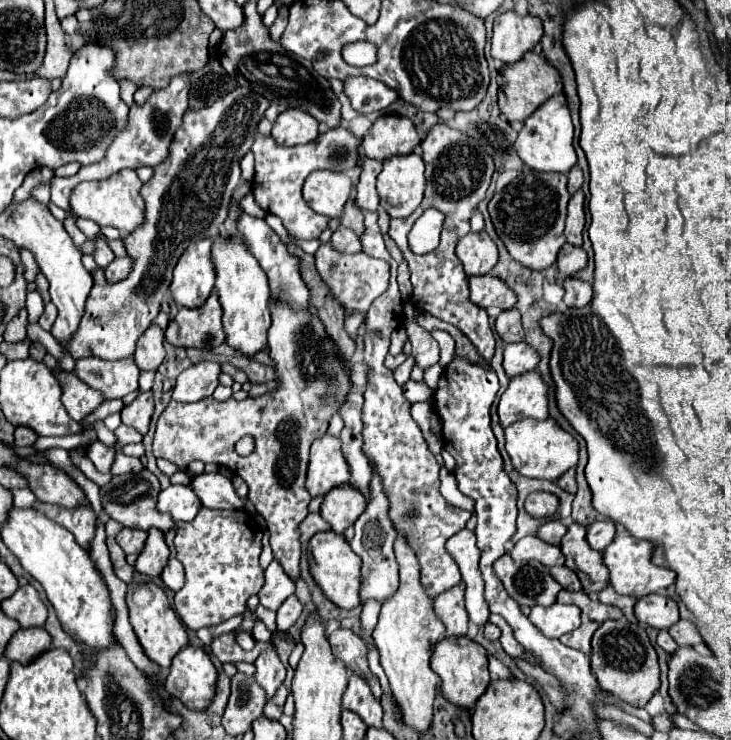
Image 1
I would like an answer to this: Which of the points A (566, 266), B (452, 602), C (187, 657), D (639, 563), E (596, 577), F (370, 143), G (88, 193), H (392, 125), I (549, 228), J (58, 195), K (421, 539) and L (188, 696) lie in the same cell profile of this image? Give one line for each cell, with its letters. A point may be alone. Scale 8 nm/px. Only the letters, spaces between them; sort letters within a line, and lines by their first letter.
A
B
C L
D
E
F H
G
I
J
K

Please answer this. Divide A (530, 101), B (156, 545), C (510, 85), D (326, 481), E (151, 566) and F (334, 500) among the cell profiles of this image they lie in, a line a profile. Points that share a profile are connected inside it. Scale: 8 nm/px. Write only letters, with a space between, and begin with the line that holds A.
A C
B E
D
F

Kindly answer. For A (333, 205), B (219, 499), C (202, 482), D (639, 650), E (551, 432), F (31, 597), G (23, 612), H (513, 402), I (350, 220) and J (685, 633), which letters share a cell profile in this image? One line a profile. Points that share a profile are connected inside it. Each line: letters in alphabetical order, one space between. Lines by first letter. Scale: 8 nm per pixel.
A
B C
D
E
F G
H
I
J

